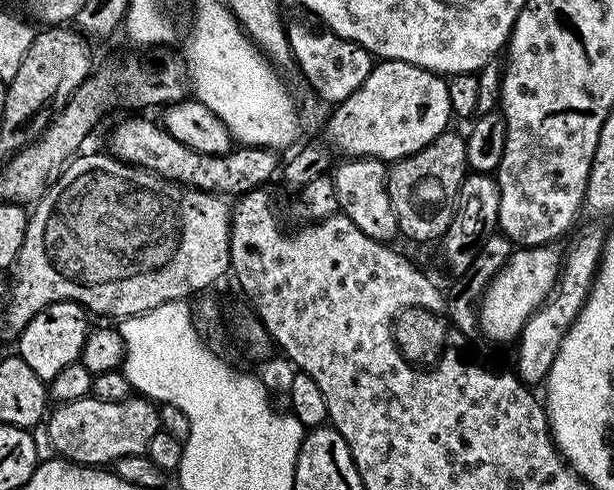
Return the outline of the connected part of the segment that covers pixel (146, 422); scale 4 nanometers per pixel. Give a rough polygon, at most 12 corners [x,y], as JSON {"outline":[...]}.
{"outline":[[89,395],[46,417],[63,460],[104,467],[147,454],[157,406]]}

